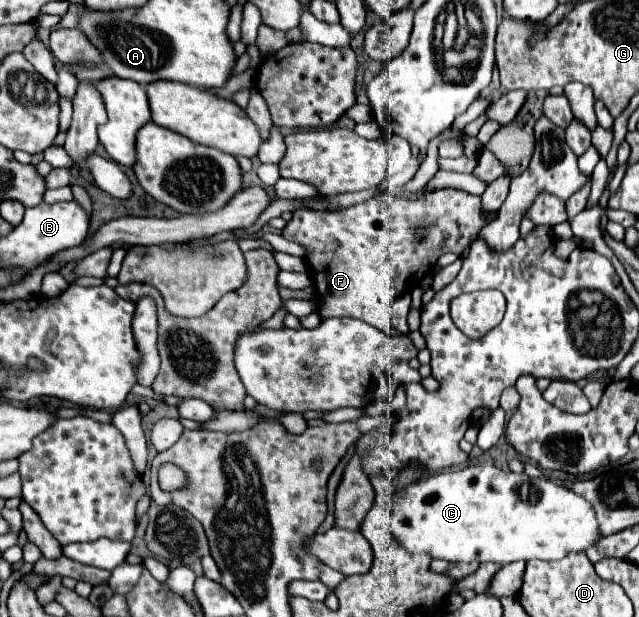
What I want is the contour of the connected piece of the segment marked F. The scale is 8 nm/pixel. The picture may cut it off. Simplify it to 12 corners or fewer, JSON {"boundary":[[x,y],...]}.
{"boundary":[[479,196],[299,208],[321,318],[387,336],[393,302],[461,256]]}

